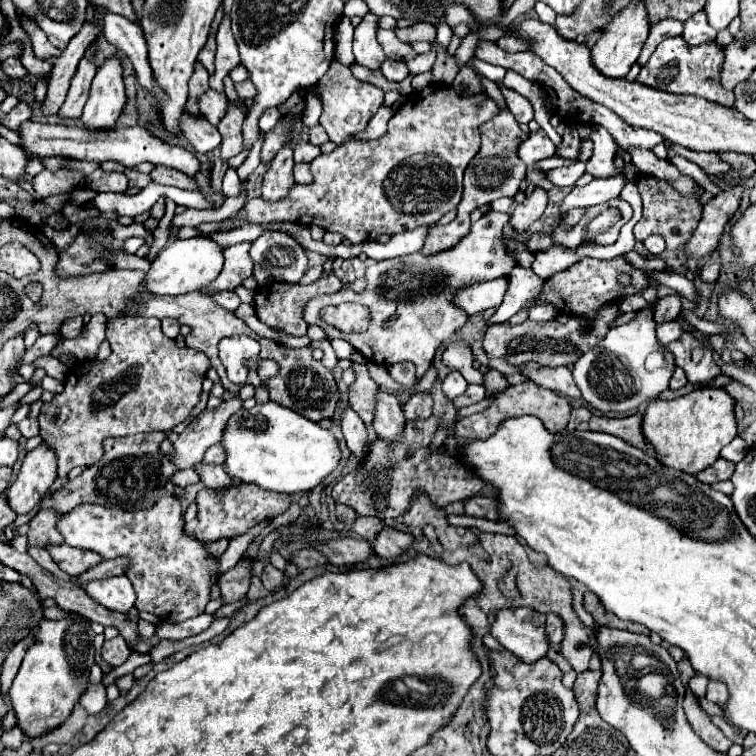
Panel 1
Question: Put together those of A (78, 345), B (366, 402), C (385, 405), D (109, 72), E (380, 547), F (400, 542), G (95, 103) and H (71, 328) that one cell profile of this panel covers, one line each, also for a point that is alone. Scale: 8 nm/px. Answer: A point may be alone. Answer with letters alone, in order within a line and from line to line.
A
B
C
D G
E F
H

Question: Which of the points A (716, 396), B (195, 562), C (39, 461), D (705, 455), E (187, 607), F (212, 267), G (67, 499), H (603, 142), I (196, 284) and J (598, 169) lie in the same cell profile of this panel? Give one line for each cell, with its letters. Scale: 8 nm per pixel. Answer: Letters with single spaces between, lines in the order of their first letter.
A D
B E
C
F I
G
H J

